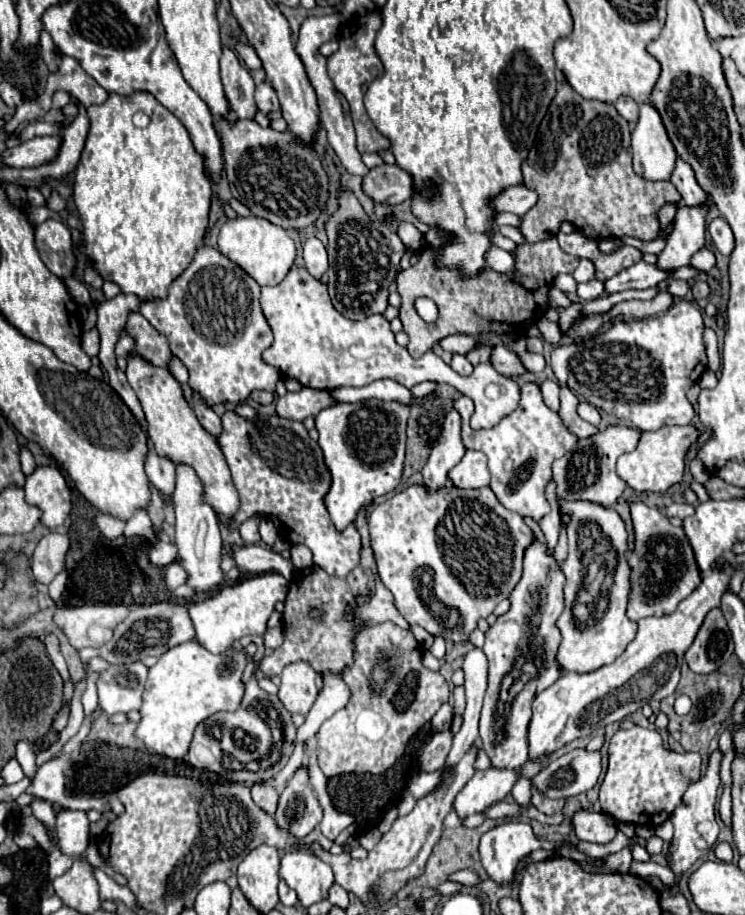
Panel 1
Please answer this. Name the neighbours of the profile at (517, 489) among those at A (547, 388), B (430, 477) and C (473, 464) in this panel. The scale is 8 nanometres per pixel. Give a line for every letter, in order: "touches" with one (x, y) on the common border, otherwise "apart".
A: touches (544, 401)
B: touches (461, 427)
C: touches (487, 461)

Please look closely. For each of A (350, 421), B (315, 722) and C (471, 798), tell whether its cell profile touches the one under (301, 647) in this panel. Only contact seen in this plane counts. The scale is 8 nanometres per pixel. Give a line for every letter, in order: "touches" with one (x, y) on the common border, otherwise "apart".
A: touches (356, 514)
B: touches (332, 674)
C: apart

